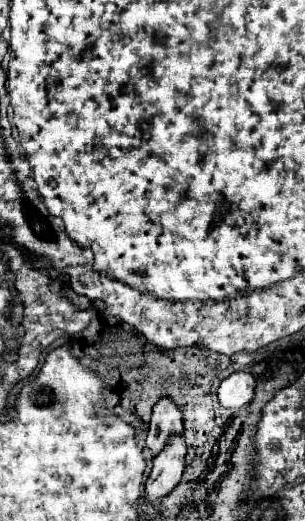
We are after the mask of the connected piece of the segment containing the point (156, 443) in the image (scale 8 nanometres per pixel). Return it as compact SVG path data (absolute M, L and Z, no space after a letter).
M160 397L160 401L152 409L150 429L148 429L148 447L152 455L160 453L166 443L166 437L172 433L182 433L182 411L172 401L172 397Z

